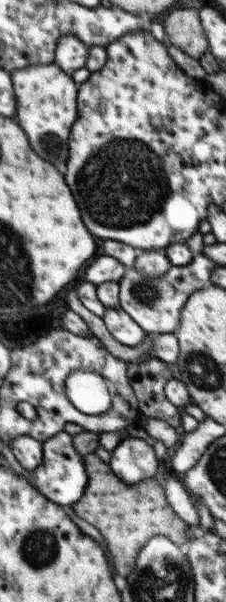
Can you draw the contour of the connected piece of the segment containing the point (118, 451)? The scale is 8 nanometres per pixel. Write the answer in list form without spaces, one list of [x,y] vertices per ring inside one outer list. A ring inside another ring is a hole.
[[[128,437],[121,440],[110,453],[112,473],[128,485],[156,475],[159,461],[154,448],[142,438]]]

